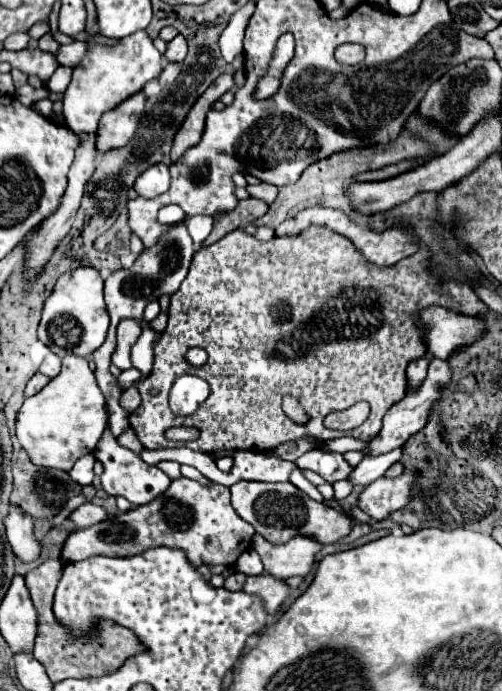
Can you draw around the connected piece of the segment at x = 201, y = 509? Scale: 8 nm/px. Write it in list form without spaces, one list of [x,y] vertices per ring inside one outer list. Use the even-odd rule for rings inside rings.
[[[178,478],[172,486],[156,500],[146,506],[138,506],[130,512],[110,516],[108,520],[90,528],[72,532],[64,544],[62,560],[76,562],[88,556],[138,556],[148,548],[168,546],[186,552],[194,568],[202,564],[224,564],[234,566],[238,556],[250,548],[254,528],[244,522],[230,504],[230,488],[210,482],[208,486]]]

